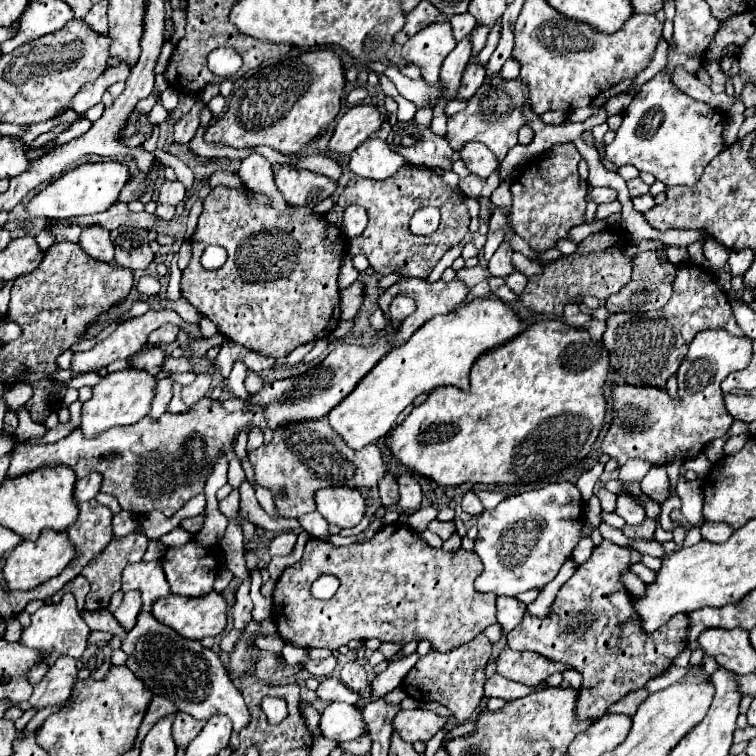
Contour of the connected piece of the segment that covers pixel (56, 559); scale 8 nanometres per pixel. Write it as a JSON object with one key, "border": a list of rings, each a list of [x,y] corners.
{"border":[[[42,532],[38,536],[38,540],[24,540],[20,546],[16,546],[6,562],[4,562],[4,568],[2,568],[2,576],[4,576],[4,586],[6,590],[14,592],[14,590],[20,590],[20,592],[26,592],[26,590],[34,590],[38,588],[40,584],[44,584],[46,580],[58,576],[64,566],[68,566],[68,562],[72,560],[74,556],[74,548],[66,536],[66,532]]]}

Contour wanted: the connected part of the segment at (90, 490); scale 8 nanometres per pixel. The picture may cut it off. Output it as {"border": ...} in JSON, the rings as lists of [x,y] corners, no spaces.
{"border":[[[90,472],[88,476],[80,478],[76,482],[76,488],[74,488],[74,496],[78,502],[86,502],[86,500],[92,500],[98,492],[100,492],[100,484],[102,484],[102,478],[96,474],[96,472]]]}

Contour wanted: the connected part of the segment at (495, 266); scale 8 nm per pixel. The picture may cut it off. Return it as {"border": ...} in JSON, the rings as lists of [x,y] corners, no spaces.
{"border":[[[502,242],[500,248],[494,252],[494,256],[490,258],[488,270],[492,276],[502,276],[502,278],[510,276],[516,270],[512,266],[512,248],[506,242]]]}

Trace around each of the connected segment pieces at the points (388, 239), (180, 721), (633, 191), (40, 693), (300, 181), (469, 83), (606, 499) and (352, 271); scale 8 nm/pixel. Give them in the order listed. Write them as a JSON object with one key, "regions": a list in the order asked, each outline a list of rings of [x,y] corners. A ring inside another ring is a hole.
{"regions":[[[[404,164],[388,180],[353,178],[338,198],[338,206],[348,204],[364,206],[368,212],[368,226],[360,236],[350,238],[348,254],[364,254],[370,260],[370,266],[380,274],[398,272],[410,278],[428,278],[438,260],[464,238],[470,224],[470,216],[460,200],[460,194],[452,190],[434,170],[412,164]],[[422,206],[436,206],[444,210],[438,232],[430,236],[414,236],[408,226],[412,214]]],[[[178,712],[176,714],[176,720],[174,720],[174,726],[172,726],[172,736],[174,736],[174,742],[178,748],[188,748],[188,744],[194,740],[196,732],[200,732],[200,728],[204,728],[204,720],[196,720],[188,714],[182,714]]],[[[640,178],[628,180],[626,184],[628,184],[628,190],[630,190],[630,196],[632,196],[632,198],[634,198],[634,196],[642,196],[642,194],[648,194],[648,190],[650,190],[650,186],[648,186],[648,184],[644,184]]],[[[60,656],[54,666],[46,672],[46,676],[34,686],[34,694],[30,698],[30,704],[34,710],[42,710],[46,706],[62,704],[70,698],[72,684],[76,682],[76,658]]],[[[290,164],[274,166],[272,174],[278,190],[284,194],[286,202],[292,206],[312,208],[324,198],[328,198],[336,188],[334,180],[328,180],[326,176],[320,176],[310,170],[296,170]]],[[[470,62],[466,68],[464,68],[464,74],[462,74],[462,86],[460,86],[460,92],[456,98],[470,98],[474,96],[474,92],[480,88],[480,84],[484,82],[484,66],[482,64],[476,64],[476,62]]],[[[600,488],[596,492],[596,496],[600,498],[600,504],[602,504],[602,510],[604,512],[614,512],[614,508],[616,508],[616,494],[608,492],[606,488]]],[[[344,256],[342,260],[342,268],[340,268],[340,288],[346,288],[348,284],[352,284],[357,280],[359,272],[354,268],[352,263],[352,256]]]]}

